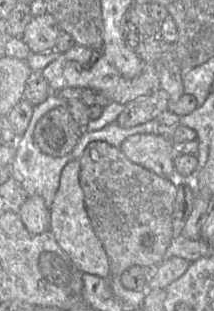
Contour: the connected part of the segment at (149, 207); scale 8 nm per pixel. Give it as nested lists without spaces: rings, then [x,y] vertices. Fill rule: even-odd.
[[[104,141],[90,142],[79,162],[85,209],[107,254],[110,276],[120,277],[134,265],[146,269],[157,267],[175,237],[172,227],[175,183],[130,161],[120,148]]]

